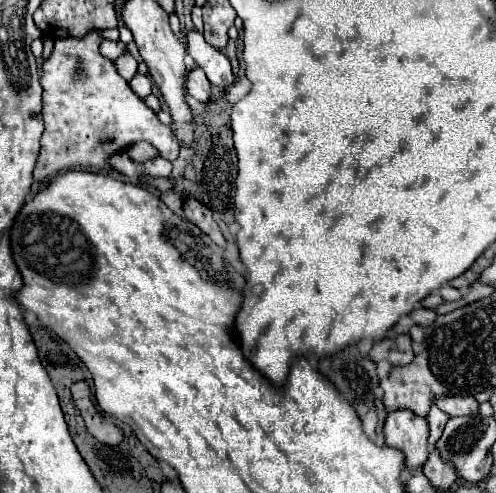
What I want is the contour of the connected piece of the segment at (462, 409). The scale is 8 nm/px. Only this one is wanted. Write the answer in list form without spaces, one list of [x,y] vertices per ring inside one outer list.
[[[444,396],[436,398],[436,406],[448,416],[468,416],[478,414],[478,402],[474,396]]]

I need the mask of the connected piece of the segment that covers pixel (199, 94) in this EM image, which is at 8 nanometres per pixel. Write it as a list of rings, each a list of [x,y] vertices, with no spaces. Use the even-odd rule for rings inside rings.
[[[194,68],[188,74],[186,88],[188,88],[188,94],[192,94],[198,102],[202,102],[202,104],[210,102],[210,82],[208,82],[208,78],[206,78],[202,68]]]

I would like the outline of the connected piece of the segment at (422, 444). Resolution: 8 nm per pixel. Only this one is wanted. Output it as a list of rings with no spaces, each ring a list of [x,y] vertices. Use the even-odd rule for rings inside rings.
[[[392,410],[384,422],[386,444],[406,454],[410,470],[420,468],[428,458],[428,420],[410,410]]]

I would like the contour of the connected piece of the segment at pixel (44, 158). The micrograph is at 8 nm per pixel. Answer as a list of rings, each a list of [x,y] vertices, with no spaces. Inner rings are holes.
[[[92,30],[86,38],[60,38],[54,44],[52,56],[42,66],[42,114],[44,114],[44,134],[42,150],[34,170],[36,182],[50,180],[62,170],[76,166],[112,170],[108,164],[110,156],[128,150],[136,142],[150,142],[162,158],[174,162],[178,156],[178,142],[170,130],[164,126],[156,114],[140,100],[130,84],[118,74],[112,60],[100,54],[102,42],[100,30]],[[78,68],[84,68],[84,76],[76,76]]]

